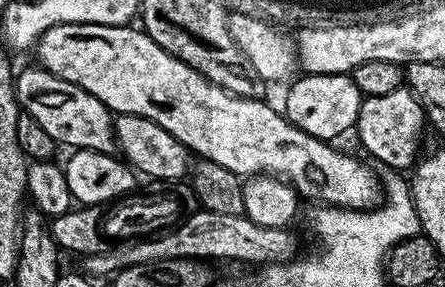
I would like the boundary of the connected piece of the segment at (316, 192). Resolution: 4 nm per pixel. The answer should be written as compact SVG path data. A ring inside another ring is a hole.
M67 24L51 26L46 30L40 39L35 44L35 53L39 59L40 67L46 68L51 74L55 74L59 78L63 78L67 82L71 82L75 86L79 86L83 90L87 90L87 94L95 94L95 98L99 98L99 102L103 102L109 107L109 111L114 114L124 114L126 116L142 116L151 122L155 122L159 126L163 126L163 130L167 130L183 147L189 149L194 157L210 160L211 162L219 162L219 166L224 166L226 170L231 170L236 176L248 178L251 176L276 176L278 180L286 180L291 184L298 197L309 200L317 200L318 205L328 206L331 208L355 208L358 210L368 210L378 207L383 200L383 184L377 176L365 164L360 164L353 156L348 156L345 152L340 152L328 140L320 140L311 134L307 134L303 130L299 130L295 125L285 117L280 111L277 112L265 100L248 100L242 96L233 96L227 90L223 90L219 86L212 84L210 80L205 80L191 66L187 66L179 58L170 56L167 50L159 47L150 36L145 33L140 27L126 25L97 25L97 24Z

